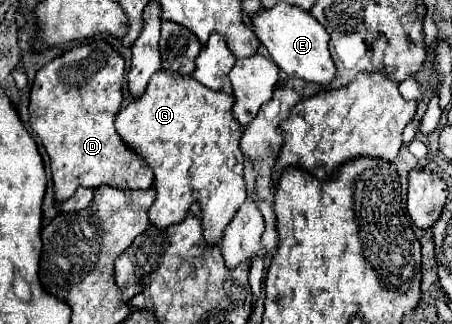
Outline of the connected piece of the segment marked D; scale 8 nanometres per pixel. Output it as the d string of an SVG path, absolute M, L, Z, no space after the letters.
M92 39L80 43L72 51L46 63L34 79L30 91L30 125L34 133L42 139L42 145L50 157L52 181L54 181L54 201L62 203L70 199L78 187L120 187L120 189L150 189L154 183L154 173L146 163L132 153L114 129L114 117L122 103L122 83L124 83L124 59L116 53L104 39Z

